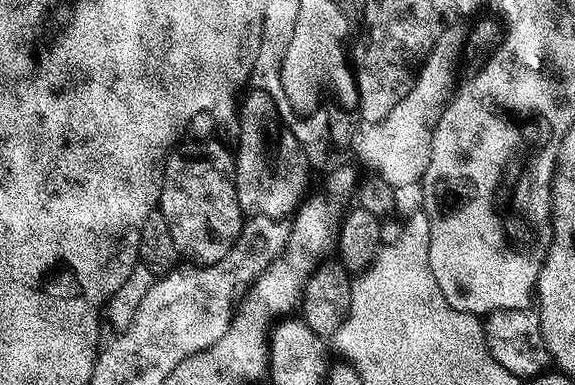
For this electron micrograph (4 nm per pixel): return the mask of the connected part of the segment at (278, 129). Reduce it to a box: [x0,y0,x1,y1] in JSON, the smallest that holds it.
[235,88,309,220]

